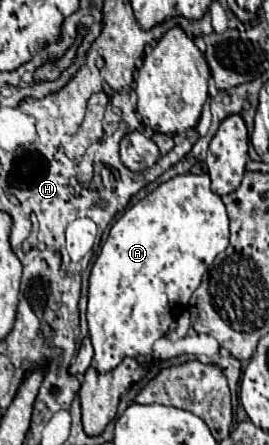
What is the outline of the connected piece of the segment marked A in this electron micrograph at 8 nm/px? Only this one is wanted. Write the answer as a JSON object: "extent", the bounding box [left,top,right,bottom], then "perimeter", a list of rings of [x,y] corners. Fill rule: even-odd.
{"extent":[86,174,228,374],"perimeter":[[[208,174],[176,176],[128,208],[110,228],[110,234],[90,272],[86,320],[94,346],[94,370],[104,374],[116,368],[124,358],[150,354],[154,342],[162,338],[170,324],[188,308],[188,300],[200,286],[204,272],[226,246],[228,216],[222,198],[210,190]]]}

